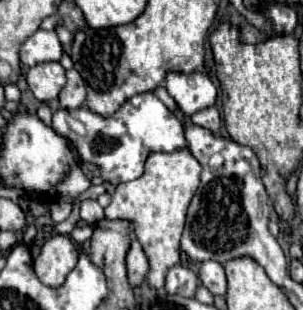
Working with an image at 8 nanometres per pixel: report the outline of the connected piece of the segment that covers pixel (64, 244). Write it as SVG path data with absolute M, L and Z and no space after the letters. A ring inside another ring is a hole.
M55 234L41 246L41 254L35 258L35 274L47 286L59 288L75 268L77 260L79 248L73 240L69 240L69 236Z

